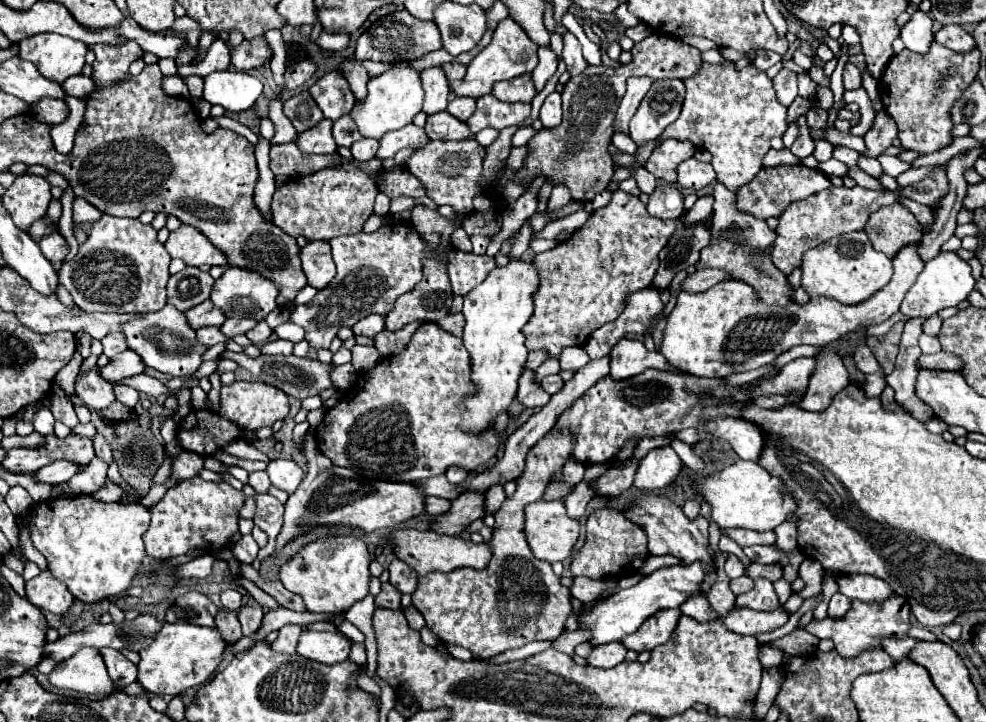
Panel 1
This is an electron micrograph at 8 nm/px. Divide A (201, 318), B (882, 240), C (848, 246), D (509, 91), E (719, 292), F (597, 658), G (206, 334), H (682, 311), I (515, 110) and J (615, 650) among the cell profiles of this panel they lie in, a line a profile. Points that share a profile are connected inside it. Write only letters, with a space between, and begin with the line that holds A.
A
B
C
D
E H
F J
G
I

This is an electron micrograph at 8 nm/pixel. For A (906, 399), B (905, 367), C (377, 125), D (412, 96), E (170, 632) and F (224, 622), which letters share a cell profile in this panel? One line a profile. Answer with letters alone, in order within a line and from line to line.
A B
C D
E
F

